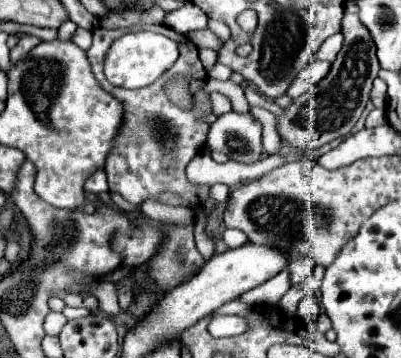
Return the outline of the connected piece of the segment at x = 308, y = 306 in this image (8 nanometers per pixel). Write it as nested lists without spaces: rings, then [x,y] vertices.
[[[314,295],[314,301],[302,301],[302,303],[300,303],[298,315],[300,315],[306,323],[316,323],[316,321],[318,321],[318,313],[320,313],[318,295]]]

